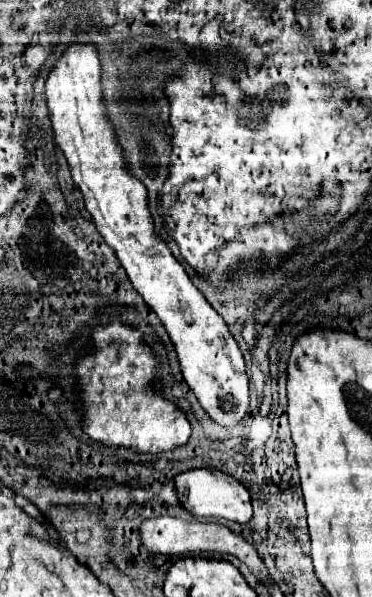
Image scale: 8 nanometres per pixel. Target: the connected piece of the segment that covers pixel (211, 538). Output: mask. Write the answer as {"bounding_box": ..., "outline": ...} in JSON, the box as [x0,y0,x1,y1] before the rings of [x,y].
{"bounding_box":[140,516,268,576],"outline":[[[162,516],[162,518],[150,518],[140,526],[140,536],[142,536],[142,544],[154,552],[154,554],[184,554],[184,552],[222,552],[222,554],[232,554],[238,560],[242,560],[256,576],[268,576],[266,566],[262,562],[262,558],[258,556],[256,548],[240,534],[232,532],[228,526],[224,524],[200,524],[200,522],[184,522],[180,518],[170,518],[170,516]]]}

